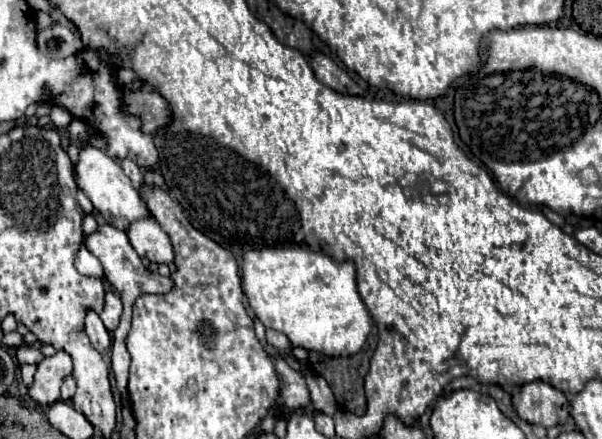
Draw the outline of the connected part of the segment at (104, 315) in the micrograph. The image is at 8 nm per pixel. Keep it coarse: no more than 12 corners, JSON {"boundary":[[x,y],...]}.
{"boundary":[[105,291],[99,313],[109,333],[117,329],[123,305],[119,295]]}

